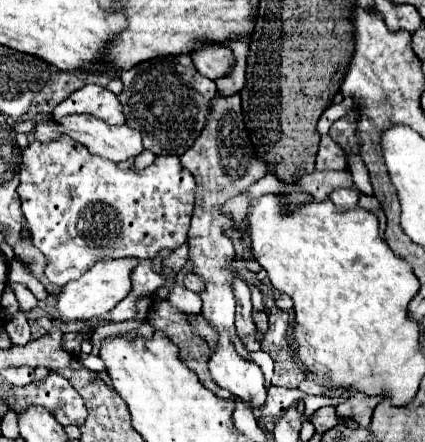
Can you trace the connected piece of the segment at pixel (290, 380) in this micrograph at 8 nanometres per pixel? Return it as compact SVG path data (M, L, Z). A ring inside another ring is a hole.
M277 312L269 316L269 332L261 340L261 350L267 352L275 362L273 386L289 386L297 388L301 380L307 378L303 366L295 362L295 354L291 350L287 338L287 312Z

